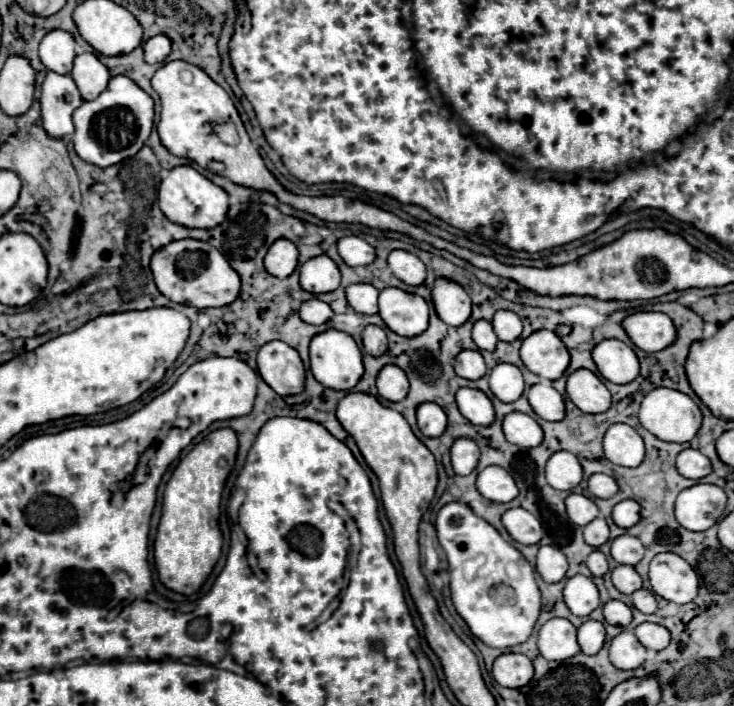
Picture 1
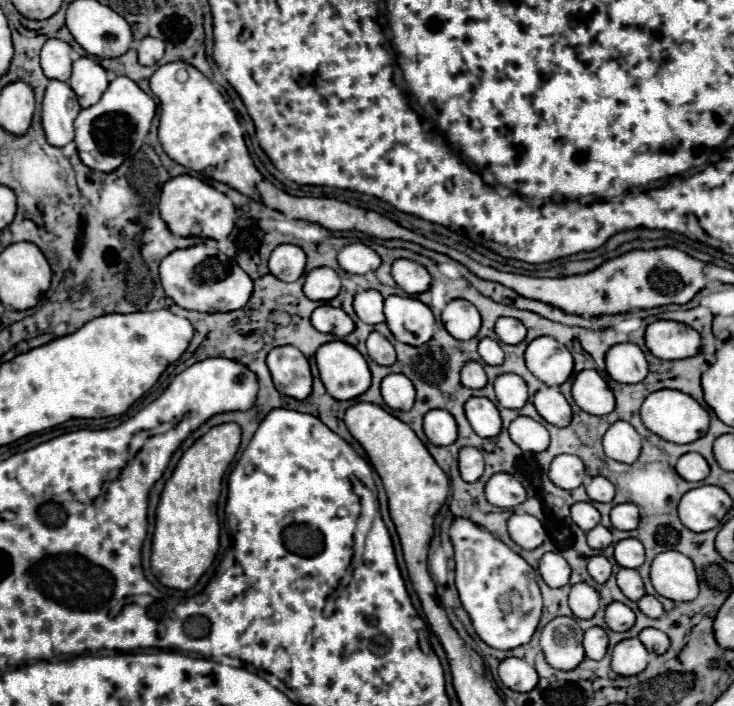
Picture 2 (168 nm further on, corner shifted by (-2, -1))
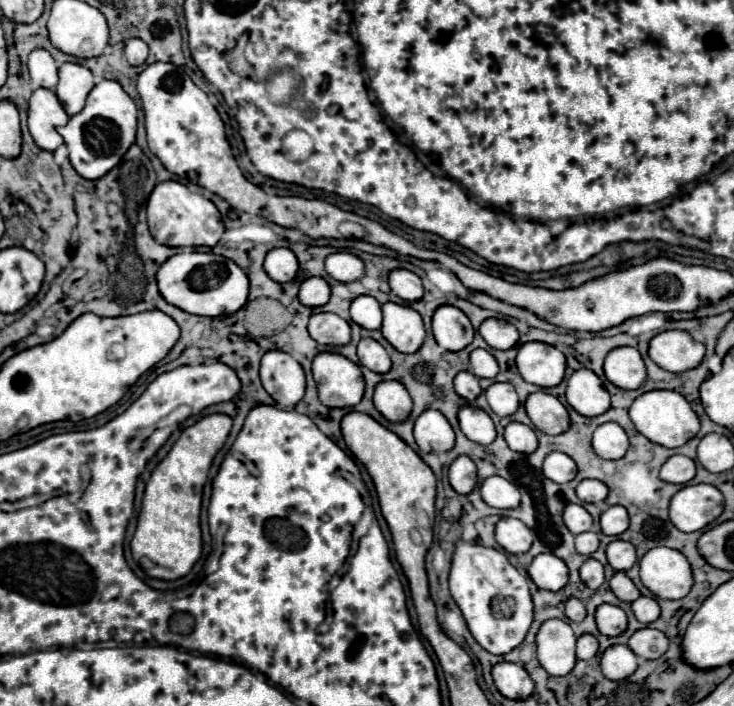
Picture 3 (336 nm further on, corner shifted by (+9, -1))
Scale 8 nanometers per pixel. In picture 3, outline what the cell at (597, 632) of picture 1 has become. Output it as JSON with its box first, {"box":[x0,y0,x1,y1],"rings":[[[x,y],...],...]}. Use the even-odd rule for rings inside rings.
{"box":[577,635,599,659],"rings":[[[581,635],[577,639],[577,659],[593,659],[599,649],[599,643],[593,635]]]}

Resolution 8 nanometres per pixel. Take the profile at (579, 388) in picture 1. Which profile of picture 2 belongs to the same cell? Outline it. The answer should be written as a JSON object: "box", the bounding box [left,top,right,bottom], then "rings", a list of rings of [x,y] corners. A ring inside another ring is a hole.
{"box":[572,371,614,415],"rings":[[[580,371],[572,383],[576,405],[592,415],[608,415],[614,409],[614,395],[596,371]]]}

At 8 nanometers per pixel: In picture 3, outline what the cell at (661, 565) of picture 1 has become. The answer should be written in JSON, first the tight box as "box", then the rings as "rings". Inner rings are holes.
{"box":[641,547,693,599],"rings":[[[655,547],[641,561],[643,585],[661,599],[683,599],[693,587],[689,561],[669,547]]]}

